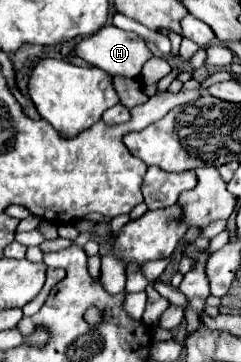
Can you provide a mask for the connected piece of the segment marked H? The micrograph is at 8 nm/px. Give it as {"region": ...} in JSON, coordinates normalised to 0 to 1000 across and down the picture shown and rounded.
{"region":[[[440,66],[432,77],[415,77],[398,94],[349,105],[315,133],[307,144],[349,160],[357,171],[373,171],[382,182],[407,182],[423,193],[440,193],[456,210],[523,210],[523,215],[564,215],[581,210],[589,199],[589,182],[631,160],[631,144],[622,133],[606,127],[598,105],[581,105],[573,94],[548,94],[548,88],[523,88],[523,83],[498,83],[465,66]]]}

